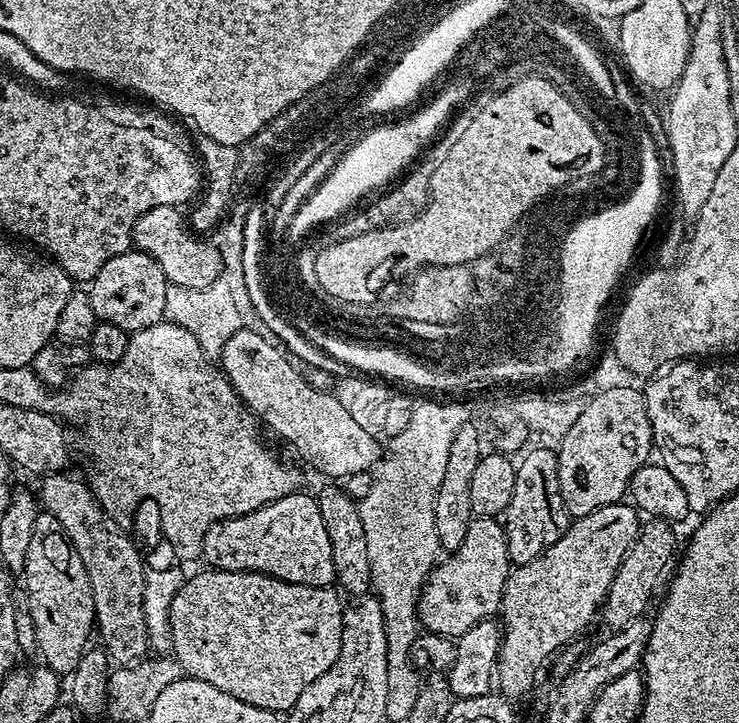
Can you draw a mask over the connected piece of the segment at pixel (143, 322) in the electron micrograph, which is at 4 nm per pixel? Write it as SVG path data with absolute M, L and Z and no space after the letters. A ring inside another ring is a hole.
M129 250L110 258L110 262L98 270L96 277L90 281L87 293L97 321L113 324L131 334L165 319L168 285L162 266L158 266L154 258L139 250Z

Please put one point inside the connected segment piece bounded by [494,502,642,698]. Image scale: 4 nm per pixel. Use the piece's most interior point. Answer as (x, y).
(548, 602)

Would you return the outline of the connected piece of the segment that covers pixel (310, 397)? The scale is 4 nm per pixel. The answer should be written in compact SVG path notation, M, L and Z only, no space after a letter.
M244 326L231 336L230 341L226 342L226 346L223 347L220 355L220 368L231 382L232 388L240 396L240 400L251 409L259 421L261 419L272 431L292 444L301 458L316 471L344 480L356 473L375 469L384 454L384 449L382 450L380 446L381 441L365 431L331 391L310 386L288 362L287 353L271 339L268 340L248 329L248 326Z

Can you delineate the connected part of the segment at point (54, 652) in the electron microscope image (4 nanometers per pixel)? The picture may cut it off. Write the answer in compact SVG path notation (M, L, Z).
M40 510L34 522L33 538L26 551L22 573L26 598L30 602L34 634L37 635L36 652L50 671L71 674L79 659L90 648L88 635L96 626L94 594L91 592L89 575L78 552L71 544L67 532L54 514Z

